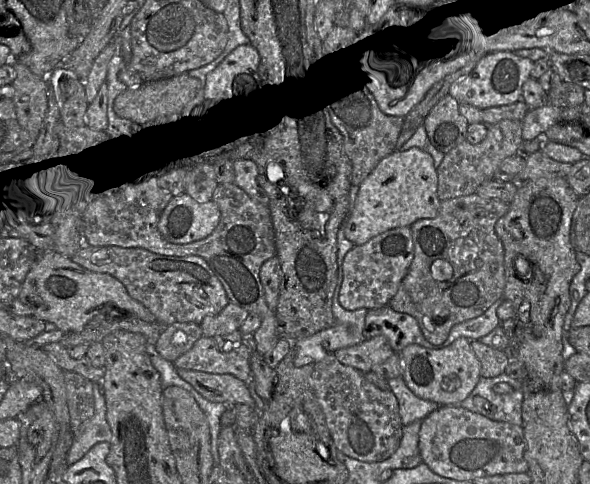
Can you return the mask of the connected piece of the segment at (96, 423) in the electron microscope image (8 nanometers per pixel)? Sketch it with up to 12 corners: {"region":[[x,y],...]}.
{"region":[[93,383],[95,413],[86,429],[74,436],[67,465],[79,461],[95,444],[109,442],[105,397]]}

